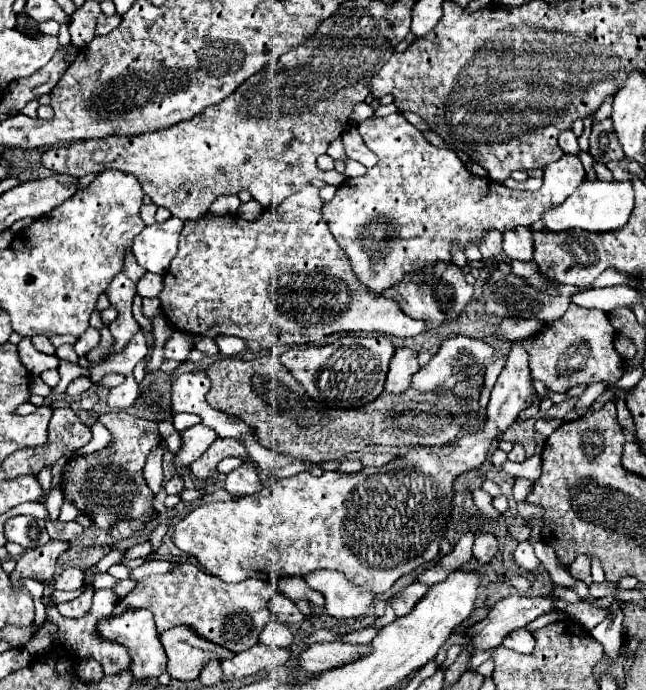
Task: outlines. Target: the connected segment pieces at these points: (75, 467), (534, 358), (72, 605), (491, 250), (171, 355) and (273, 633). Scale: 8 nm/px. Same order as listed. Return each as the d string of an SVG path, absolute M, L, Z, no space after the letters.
M92 411L92 415L94 415L94 421L102 423L102 425L104 425L104 427L112 433L114 443L112 443L112 447L106 447L106 449L94 451L94 453L90 453L90 455L74 457L74 459L66 465L66 471L64 471L64 481L62 481L62 485L64 485L64 487L62 487L64 497L66 497L68 501L76 503L76 509L78 509L82 515L88 515L88 517L94 521L94 525L96 525L98 529L112 529L112 527L114 527L114 523L118 523L118 521L142 521L142 519L152 519L152 517L156 515L156 509L154 509L154 499L156 499L156 493L154 493L152 489L148 489L148 487L146 487L146 483L144 483L144 479L142 479L142 467L144 467L144 459L148 457L150 449L152 449L152 447L156 447L156 445L160 443L160 435L158 435L158 427L156 427L156 423L154 423L154 421L148 421L148 419L134 417L134 415L130 415L130 413L116 413L116 415L114 415L114 411L110 411L110 413L104 413L104 415L96 415L96 413Z
M570 303L570 309L564 313L562 319L558 319L558 321L554 321L554 323L546 323L534 337L522 339L522 345L526 345L526 353L530 353L530 373L532 373L532 377L534 377L536 381L542 381L550 391L554 391L554 393L564 393L564 391L568 391L570 387L576 387L576 385L580 385L580 383L606 381L606 383L610 383L608 387L612 387L612 383L616 383L616 381L624 375L624 359L616 353L616 349L614 349L614 345L612 345L612 339L614 339L614 327L608 323L608 315L606 315L604 311L600 311L600 309L586 309L586 307L578 307L578 305Z
M86 587L86 591L82 591L82 595L78 595L78 599L58 604L57 608L60 614L68 618L80 618L88 615L90 607L92 607L94 593L96 593L94 587Z
M486 231L482 241L478 243L478 249L484 259L492 259L502 251L502 233L498 231Z
M174 331L170 341L164 347L164 357L168 360L188 361L194 347L194 335L186 331Z
M272 621L262 633L260 633L260 643L270 645L270 647L288 647L290 645L290 631L286 629L284 623Z

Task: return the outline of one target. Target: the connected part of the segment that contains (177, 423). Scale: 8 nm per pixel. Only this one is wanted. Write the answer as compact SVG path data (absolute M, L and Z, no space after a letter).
M176 413L174 415L174 427L178 431L184 431L184 429L192 427L192 419L196 419L196 415L192 415L192 413Z

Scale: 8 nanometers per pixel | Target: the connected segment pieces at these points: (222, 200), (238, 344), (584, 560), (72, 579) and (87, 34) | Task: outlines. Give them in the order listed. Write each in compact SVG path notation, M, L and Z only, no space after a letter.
M228 195L228 197L218 197L212 205L210 205L210 213L214 215L234 215L240 207L240 199L238 195Z
M218 336L215 343L224 357L235 356L247 348L243 339L234 336Z
M580 555L580 557L576 557L574 565L572 565L568 571L570 571L570 575L572 575L574 579L584 581L586 585L592 583L592 577L590 577L590 557L588 557L588 555Z
M66 567L64 573L60 573L54 581L54 589L62 589L62 591L76 591L82 585L82 571L78 567Z
M84 1L84 5L72 13L69 25L71 43L78 49L86 47L94 39L96 13L100 13L98 1Z

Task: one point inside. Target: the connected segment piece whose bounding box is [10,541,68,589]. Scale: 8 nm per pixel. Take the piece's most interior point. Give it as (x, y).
(38, 564)

